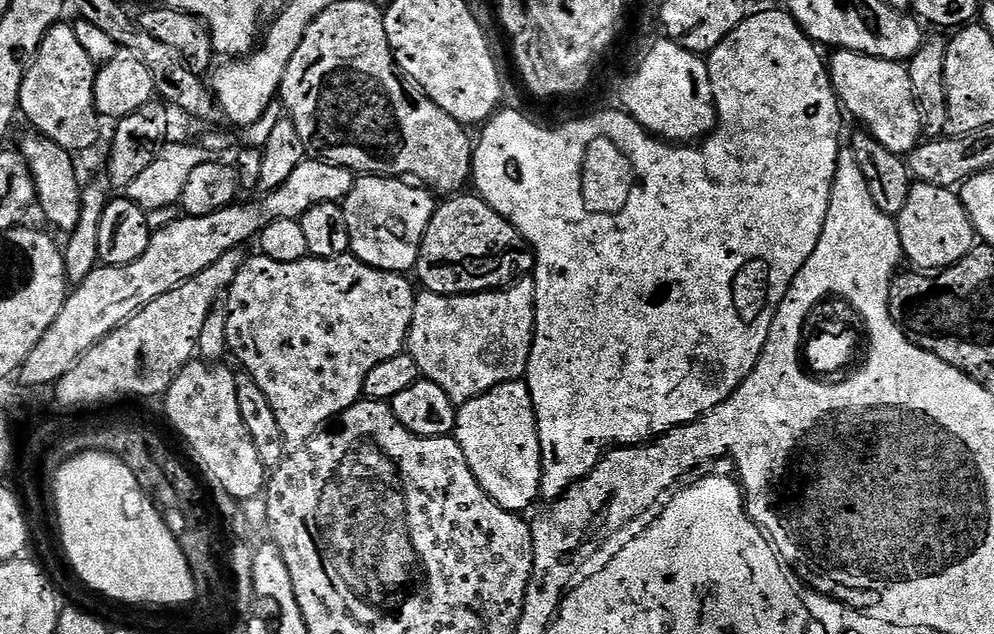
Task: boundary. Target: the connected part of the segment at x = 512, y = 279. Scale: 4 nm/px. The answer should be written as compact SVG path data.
M456 194L445 199L437 207L430 218L430 226L426 226L426 234L422 238L420 253L414 269L415 279L420 279L419 287L426 292L443 296L465 296L475 292L495 292L498 288L506 288L515 284L522 276L529 275L535 269L536 255L522 238L520 231L502 218L479 195L464 196Z

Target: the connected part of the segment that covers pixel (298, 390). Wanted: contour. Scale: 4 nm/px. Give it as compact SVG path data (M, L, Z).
M259 254L249 255L245 259L242 270L238 270L234 282L226 289L228 352L236 355L237 362L241 364L239 367L248 372L254 378L254 382L262 386L262 394L270 398L274 418L278 418L278 430L282 430L282 438L289 449L295 450L303 446L315 432L321 431L329 422L335 421L341 412L346 411L348 407L361 399L364 396L366 374L370 374L370 370L374 370L378 362L386 362L386 358L394 358L405 351L410 322L414 322L414 302L418 295L413 281L411 279L408 281L408 279L407 275L399 272L383 272L374 266L364 264L351 254L342 256L339 260L309 258L298 262L274 262L274 258L266 258Z

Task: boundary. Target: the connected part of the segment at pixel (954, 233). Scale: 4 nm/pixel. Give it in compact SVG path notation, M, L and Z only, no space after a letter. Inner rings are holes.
M913 183L895 222L907 263L909 260L909 265L920 270L939 270L958 263L978 240L959 195L938 185Z

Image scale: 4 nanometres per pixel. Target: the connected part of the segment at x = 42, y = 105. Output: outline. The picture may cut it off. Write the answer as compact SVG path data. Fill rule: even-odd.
M61 22L48 31L46 38L31 57L20 87L19 111L33 124L35 131L62 146L67 152L79 154L96 144L98 113L94 102L94 82L98 66L82 50L73 25Z

